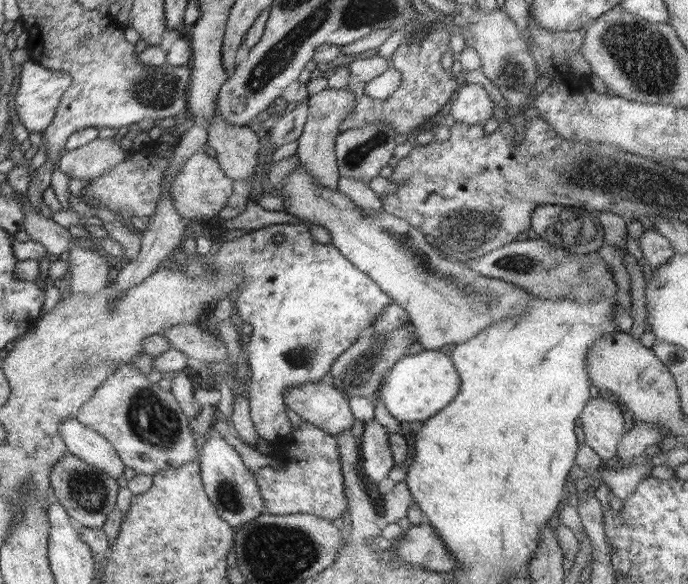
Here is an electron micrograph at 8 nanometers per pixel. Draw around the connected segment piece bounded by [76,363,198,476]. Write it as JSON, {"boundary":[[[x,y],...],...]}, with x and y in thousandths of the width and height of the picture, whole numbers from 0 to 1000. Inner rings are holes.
{"boundary":[[[190,622],[170,623],[170,630],[135,668],[129,685],[115,695],[110,719],[156,753],[179,800],[196,810],[221,815],[227,807],[288,791],[283,747],[249,670],[217,652],[211,639]]]}

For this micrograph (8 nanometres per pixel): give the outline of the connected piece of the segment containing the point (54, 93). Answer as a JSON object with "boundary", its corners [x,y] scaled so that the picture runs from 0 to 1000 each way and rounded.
{"boundary":[[[45,103],[36,104],[28,116],[31,118],[29,140],[19,161],[22,195],[36,223],[63,228],[80,195],[86,168],[99,154],[105,135],[97,123],[76,123]]]}

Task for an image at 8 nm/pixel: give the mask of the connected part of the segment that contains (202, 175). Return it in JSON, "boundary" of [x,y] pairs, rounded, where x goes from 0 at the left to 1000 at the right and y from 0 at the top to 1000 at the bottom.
{"boundary":[[[286,257],[260,286],[260,293],[246,313],[251,356],[269,382],[276,377],[298,382],[299,377],[315,370],[315,363],[327,353],[336,336],[337,312],[327,301],[313,271],[304,269],[295,257]]]}

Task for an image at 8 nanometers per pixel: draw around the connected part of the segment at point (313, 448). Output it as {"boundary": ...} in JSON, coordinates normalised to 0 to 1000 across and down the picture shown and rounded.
{"boundary":[[[442,723],[435,736],[427,740],[424,733],[417,748],[397,762],[401,765],[398,784],[408,793],[408,803],[382,798],[369,810],[385,877],[397,882],[458,882],[483,894],[504,872],[487,748]]]}

